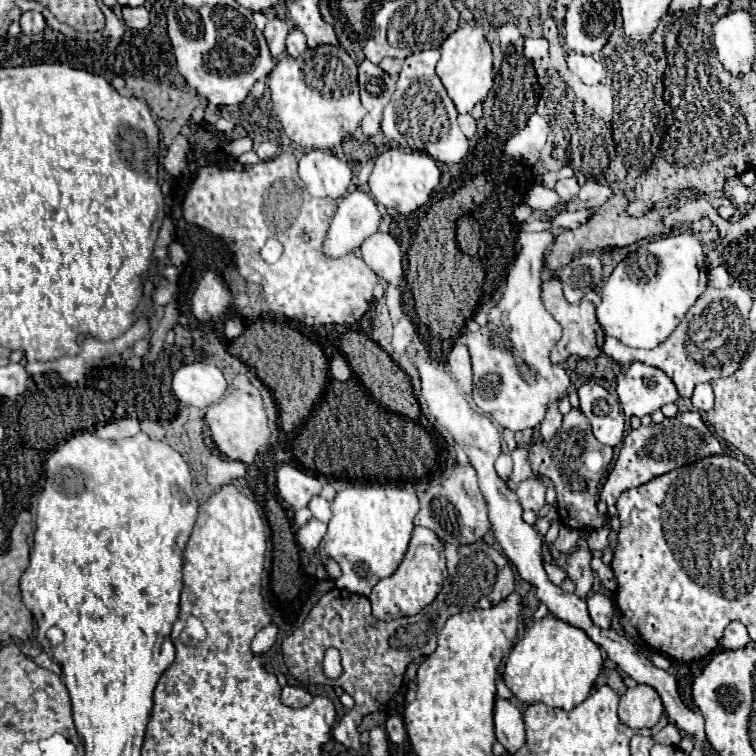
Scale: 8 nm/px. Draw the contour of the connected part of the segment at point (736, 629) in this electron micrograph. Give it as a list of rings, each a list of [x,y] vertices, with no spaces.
[[[731,622],[725,628],[725,634],[721,638],[721,646],[725,650],[737,650],[737,648],[745,648],[749,642],[749,634],[747,628],[741,622]]]

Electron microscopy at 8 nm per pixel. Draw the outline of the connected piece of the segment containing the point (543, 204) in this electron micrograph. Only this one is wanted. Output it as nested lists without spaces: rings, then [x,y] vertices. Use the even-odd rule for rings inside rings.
[[[529,190],[525,196],[525,204],[529,204],[531,208],[539,208],[547,214],[559,206],[559,196],[555,190]]]

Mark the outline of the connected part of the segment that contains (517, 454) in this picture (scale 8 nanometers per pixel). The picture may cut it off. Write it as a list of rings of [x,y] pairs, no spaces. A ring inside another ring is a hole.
[[[517,446],[515,450],[509,452],[511,458],[513,458],[513,476],[511,480],[515,484],[519,484],[521,480],[527,480],[527,478],[533,478],[533,470],[529,466],[529,458],[527,458],[527,448],[525,446]]]

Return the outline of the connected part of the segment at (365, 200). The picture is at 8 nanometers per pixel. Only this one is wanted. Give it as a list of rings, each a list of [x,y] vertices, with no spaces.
[[[353,188],[341,202],[331,220],[327,240],[323,244],[327,256],[343,256],[361,246],[381,222],[377,202],[369,192]]]

